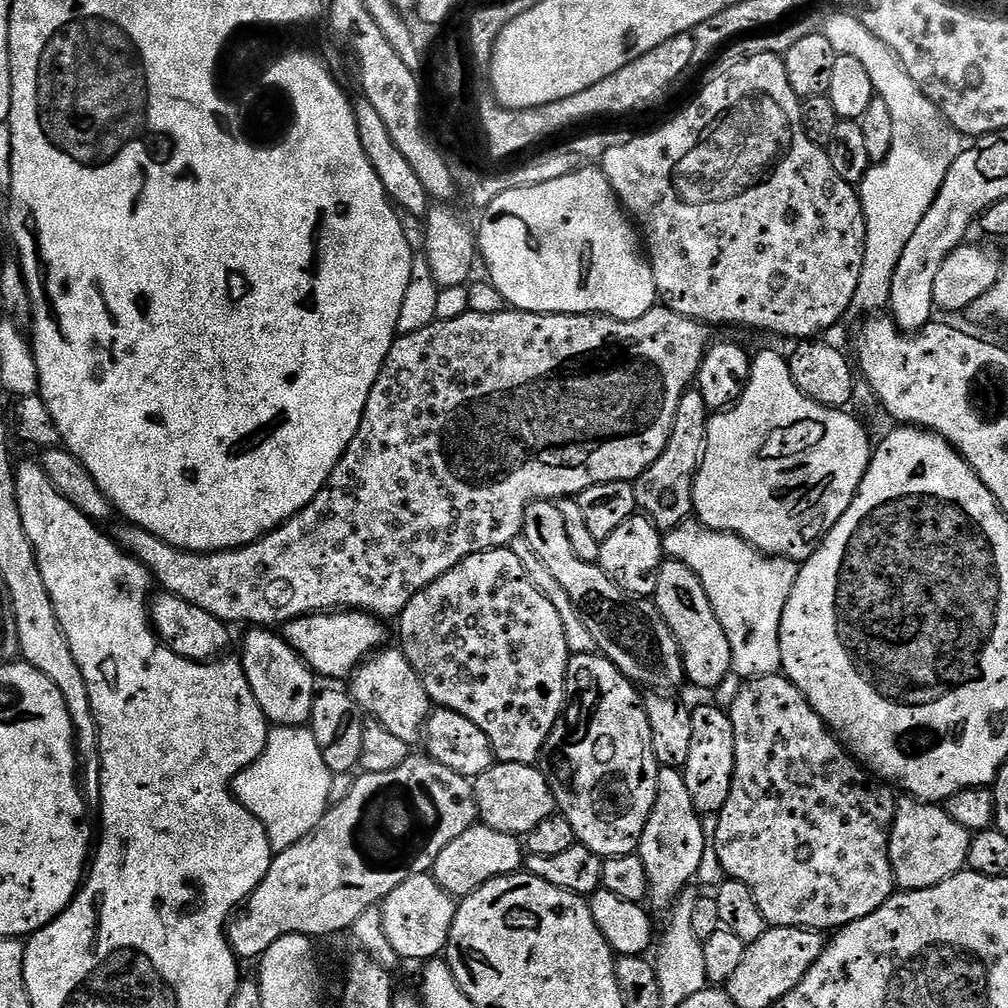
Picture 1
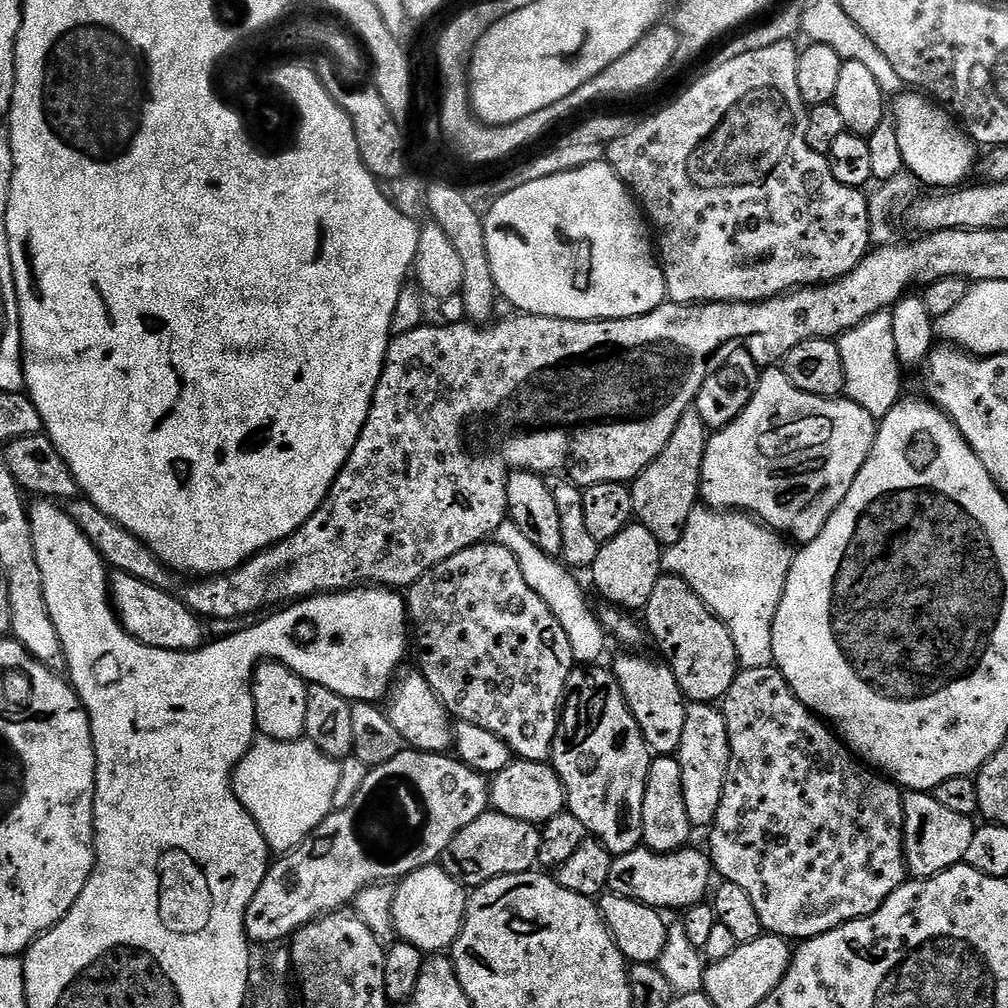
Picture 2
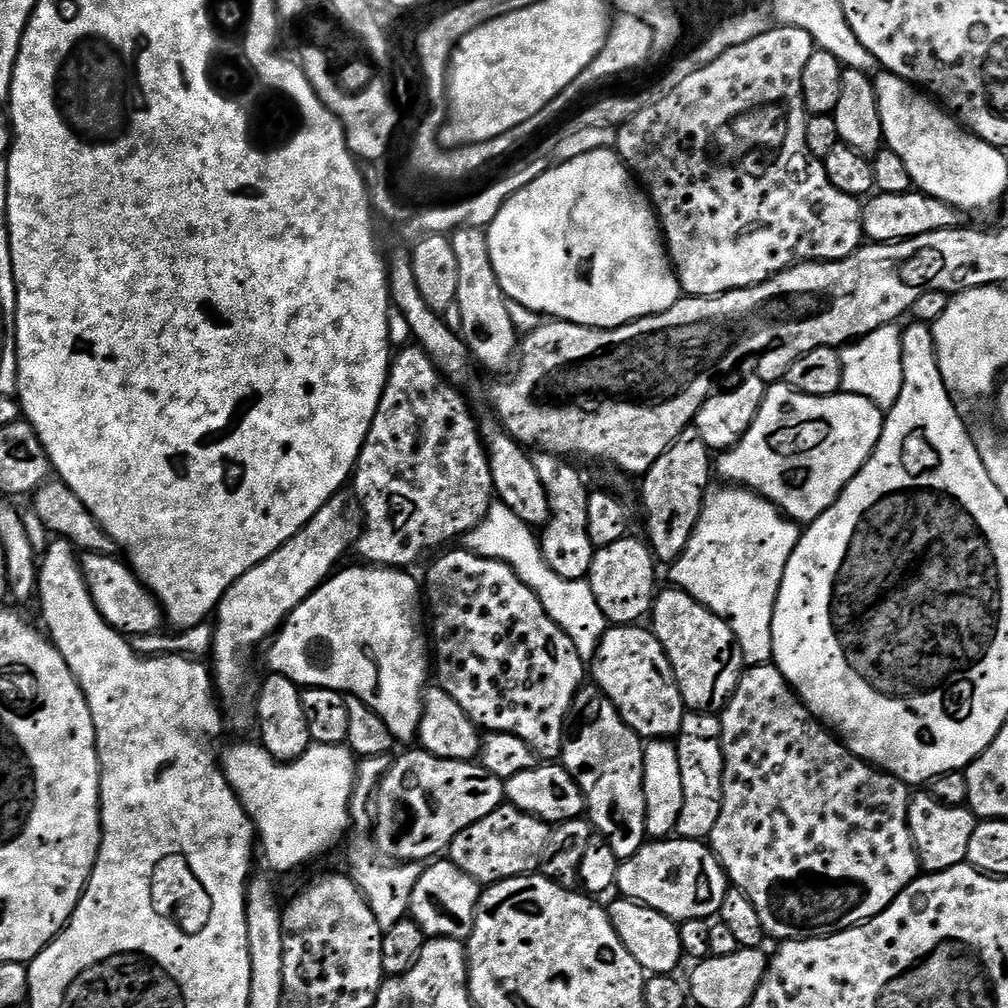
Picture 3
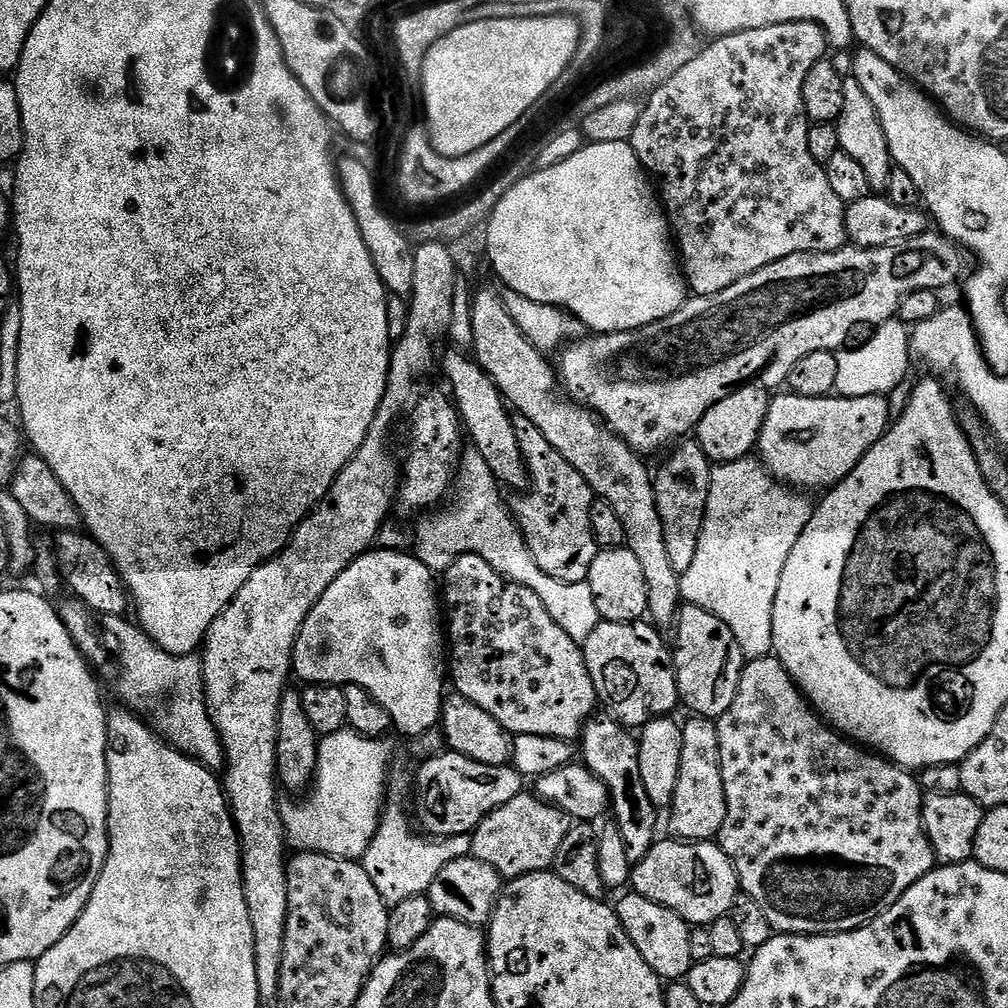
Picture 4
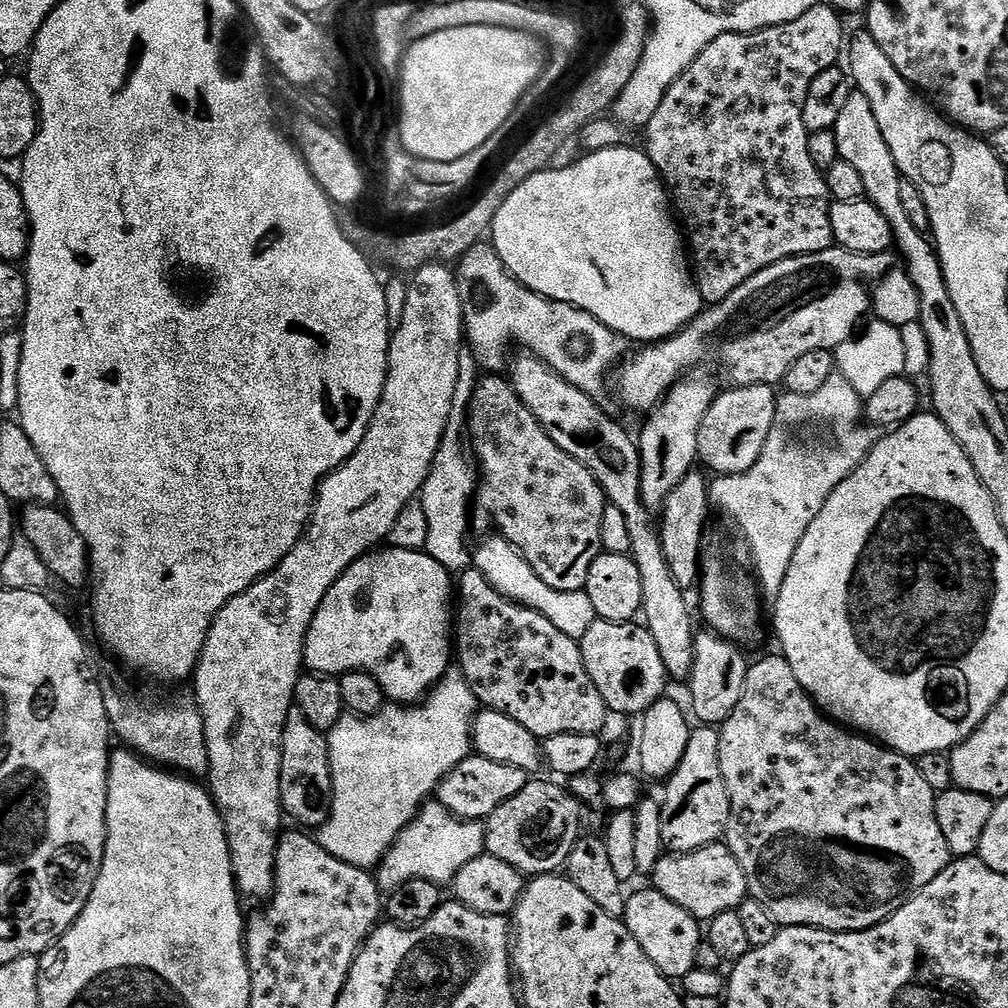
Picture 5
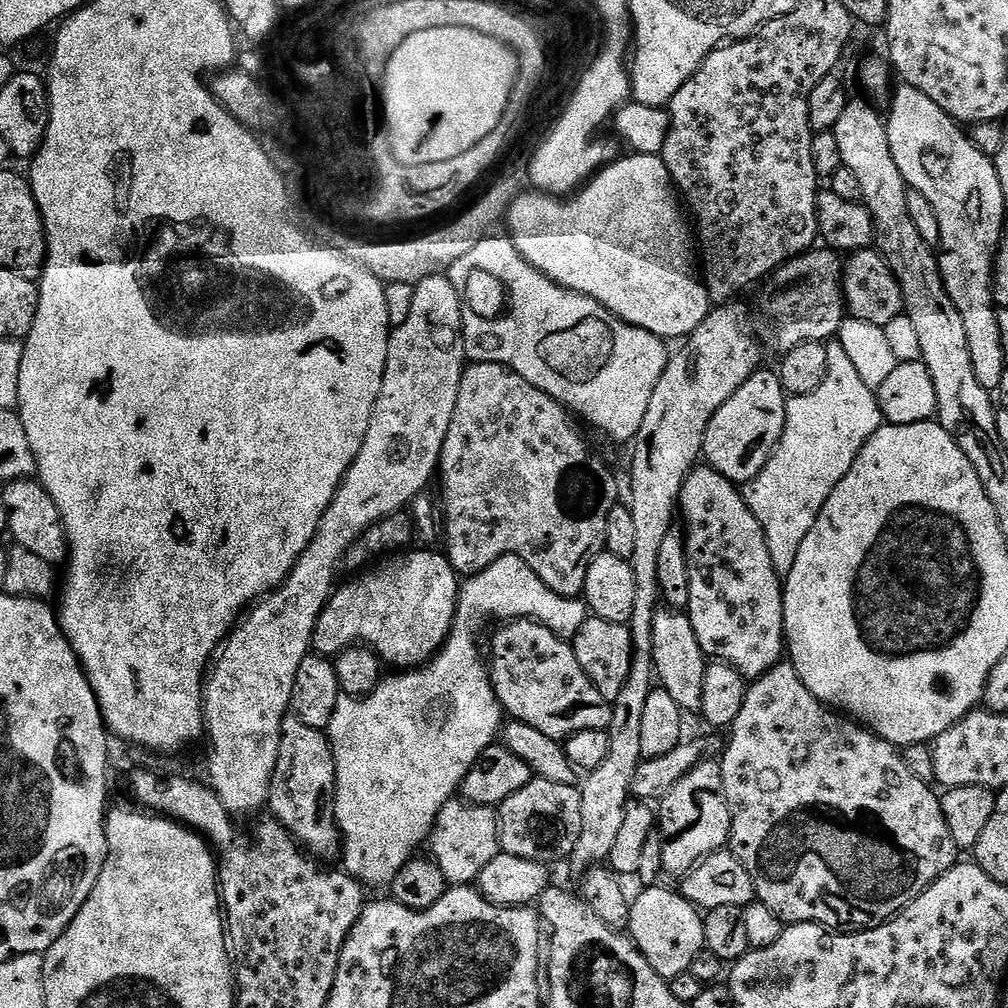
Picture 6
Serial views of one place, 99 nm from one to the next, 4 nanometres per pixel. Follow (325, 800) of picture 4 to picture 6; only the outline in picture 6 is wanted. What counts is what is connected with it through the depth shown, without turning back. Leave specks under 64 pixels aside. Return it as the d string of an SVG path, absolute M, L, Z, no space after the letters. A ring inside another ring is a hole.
M450 646L441 648L426 666L405 671L403 674L392 674L396 676L385 675L380 684L368 696L341 695L338 706L334 706L334 718L330 718L330 726L326 729L336 763L336 821L342 837L342 861L344 860L342 868L349 876L359 880L365 886L371 886L371 884L391 885L398 870L402 870L404 863L415 853L412 851L423 840L425 843L431 837L432 827L436 825L436 819L442 806L446 806L446 802L460 792L460 783L464 781L466 774L470 774L478 757L501 735L502 709L500 703L496 701L492 682L488 679L485 657L481 655L474 658L474 656L466 656L462 652L452 652L445 648L450 648Z

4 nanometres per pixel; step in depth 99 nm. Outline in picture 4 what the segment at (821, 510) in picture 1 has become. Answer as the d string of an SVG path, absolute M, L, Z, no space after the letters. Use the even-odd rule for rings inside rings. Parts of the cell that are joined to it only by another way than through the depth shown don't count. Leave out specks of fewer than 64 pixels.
M795 394L780 396L771 401L764 425L760 431L759 455L762 463L781 484L796 490L824 488L831 490L845 480L858 466L858 462L875 446L890 427L888 400L883 396L819 396L806 398Z

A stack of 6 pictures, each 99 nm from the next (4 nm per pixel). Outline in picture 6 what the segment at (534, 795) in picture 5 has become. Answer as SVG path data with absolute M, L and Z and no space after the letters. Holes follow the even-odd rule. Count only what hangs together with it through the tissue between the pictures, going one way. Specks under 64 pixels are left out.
M539 778L533 780L518 794L510 794L498 806L500 817L500 851L514 854L514 858L530 858L539 864L555 865L555 860L567 861L574 846L578 846L578 834L582 834L582 798L576 784L546 782Z

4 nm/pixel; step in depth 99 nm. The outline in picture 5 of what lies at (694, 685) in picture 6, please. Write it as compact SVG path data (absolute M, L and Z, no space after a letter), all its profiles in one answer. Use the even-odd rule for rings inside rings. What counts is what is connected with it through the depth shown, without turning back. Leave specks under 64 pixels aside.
M520 354L512 364L510 379L518 398L523 402L530 414L538 418L538 422L550 434L550 438L570 458L578 458L590 474L602 486L604 499L609 504L618 506L622 514L626 514L626 526L630 530L632 543L631 558L638 566L638 574L642 574L642 623L648 629L650 638L654 638L654 646L658 646L658 654L662 654L662 666L666 666L669 677L673 681L687 681L692 675L694 666L694 642L696 632L692 628L692 612L688 609L685 589L674 582L670 570L666 566L666 554L662 554L662 542L654 516L642 502L640 494L640 449L637 441L619 424L611 420L589 393L578 390L566 378L553 372L539 358L531 354Z

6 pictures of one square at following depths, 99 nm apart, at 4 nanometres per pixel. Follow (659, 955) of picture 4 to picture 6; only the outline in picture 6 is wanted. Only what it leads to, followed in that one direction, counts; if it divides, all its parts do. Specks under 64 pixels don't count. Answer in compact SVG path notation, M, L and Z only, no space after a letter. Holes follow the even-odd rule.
M644 886L637 896L631 897L630 922L626 932L636 949L650 962L663 980L671 982L684 972L692 971L694 958L705 951L704 916L675 887Z

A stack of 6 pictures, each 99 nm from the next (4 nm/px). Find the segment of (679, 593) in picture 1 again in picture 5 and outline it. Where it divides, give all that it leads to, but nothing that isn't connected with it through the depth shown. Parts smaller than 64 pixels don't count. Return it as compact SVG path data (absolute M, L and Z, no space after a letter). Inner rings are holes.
M711 630L696 632L694 642L694 666L692 675L686 681L688 692L692 695L691 715L697 716L699 723L704 726L719 726L738 706L738 698L742 698L742 686L746 682L749 661L733 641L717 636ZM740 651L740 652L739 652Z

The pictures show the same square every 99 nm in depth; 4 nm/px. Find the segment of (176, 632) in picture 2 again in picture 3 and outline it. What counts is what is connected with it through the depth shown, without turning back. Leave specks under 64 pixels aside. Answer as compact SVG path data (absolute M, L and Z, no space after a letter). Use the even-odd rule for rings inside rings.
M87 552L82 556L82 571L88 592L92 595L94 606L102 618L117 632L129 637L149 636L151 632L160 632L166 617L155 596L145 588L144 583L123 559L115 560L112 554Z

